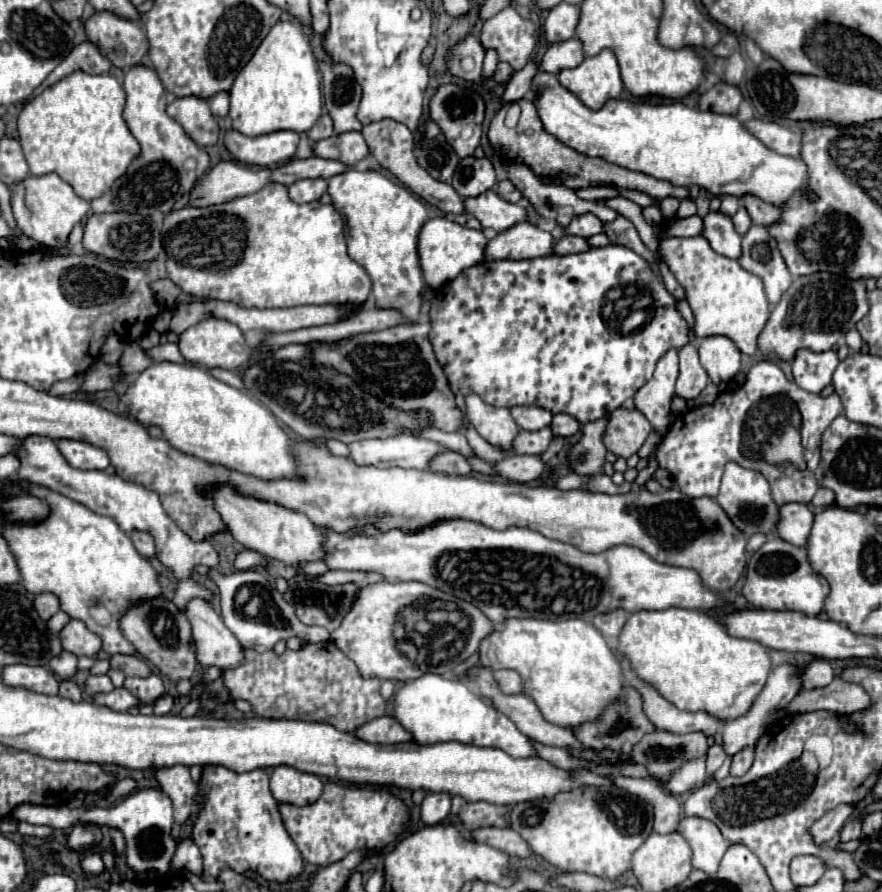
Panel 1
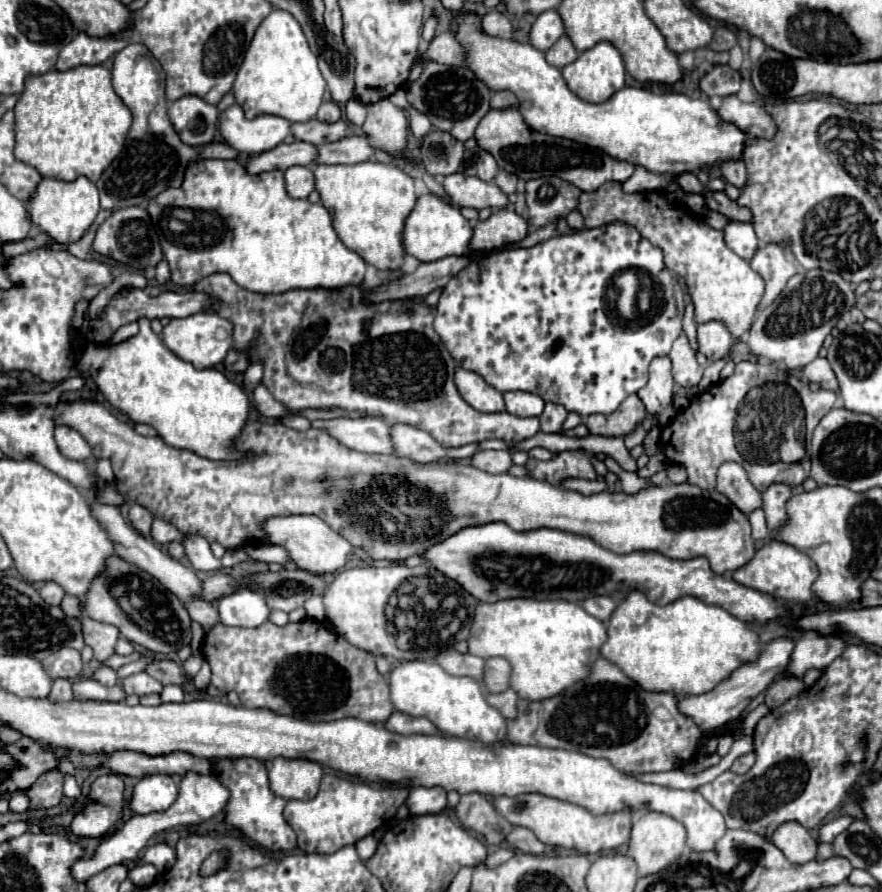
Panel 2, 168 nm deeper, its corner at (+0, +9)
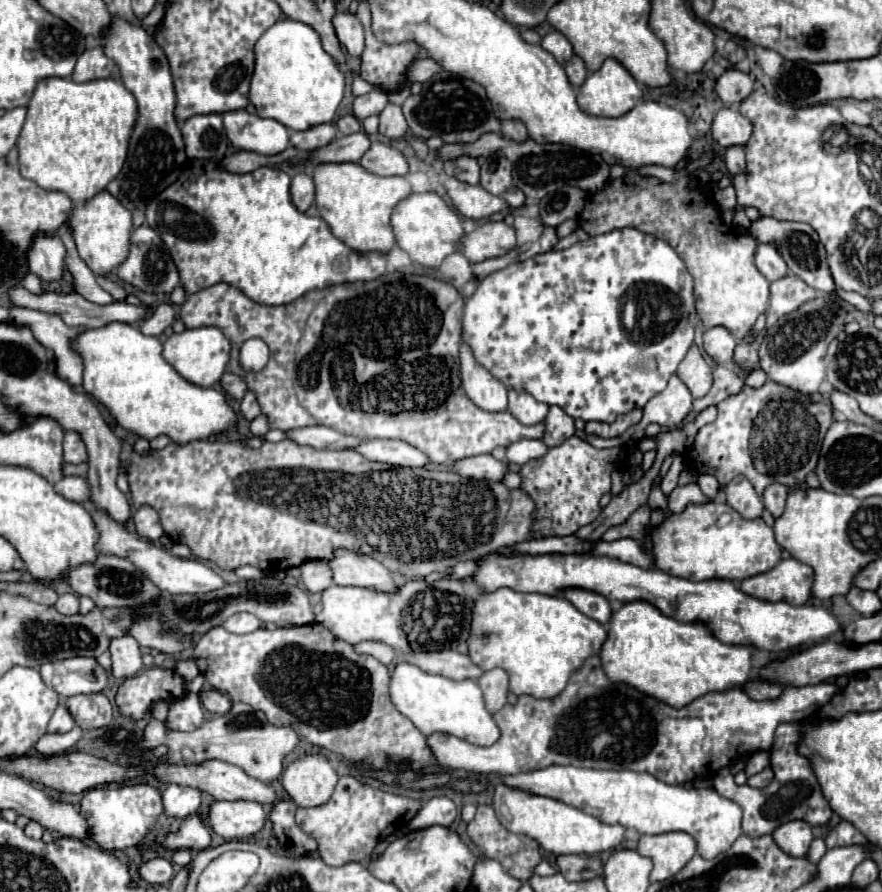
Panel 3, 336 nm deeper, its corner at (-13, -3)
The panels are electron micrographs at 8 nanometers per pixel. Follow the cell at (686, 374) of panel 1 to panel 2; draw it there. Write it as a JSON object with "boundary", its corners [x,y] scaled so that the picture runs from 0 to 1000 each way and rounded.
{"boundary":[[[770,376],[763,385],[763,391],[759,393],[759,400],[763,405],[763,425],[772,434],[788,434],[797,423],[797,411],[793,409],[779,376]]]}

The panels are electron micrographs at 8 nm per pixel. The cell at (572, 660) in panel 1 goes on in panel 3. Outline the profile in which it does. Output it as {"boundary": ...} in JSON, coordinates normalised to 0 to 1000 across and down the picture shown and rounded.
{"boundary":[[[562,660],[560,665],[544,665],[537,674],[528,723],[531,737],[546,752],[560,748],[574,750],[580,777],[624,784],[642,770],[642,763],[660,748],[662,739],[680,732],[685,719],[687,705],[678,696],[651,683],[651,678],[639,669]]]}

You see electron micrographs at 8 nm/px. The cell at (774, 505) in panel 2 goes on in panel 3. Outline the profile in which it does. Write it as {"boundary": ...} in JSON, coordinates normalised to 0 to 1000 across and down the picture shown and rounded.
{"boundary":[[[878,541],[878,544],[871,544],[864,553],[864,559],[866,559],[866,568],[878,577],[878,580],[884,580],[887,573],[889,573],[889,566],[891,566],[891,557],[893,557],[893,546],[887,544],[887,541]]]}

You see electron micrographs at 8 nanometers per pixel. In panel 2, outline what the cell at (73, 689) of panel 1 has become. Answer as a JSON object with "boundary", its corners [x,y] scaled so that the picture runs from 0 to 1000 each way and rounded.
{"boundary":[[[62,761],[56,781],[60,786],[80,786],[83,784],[83,766],[78,761]]]}

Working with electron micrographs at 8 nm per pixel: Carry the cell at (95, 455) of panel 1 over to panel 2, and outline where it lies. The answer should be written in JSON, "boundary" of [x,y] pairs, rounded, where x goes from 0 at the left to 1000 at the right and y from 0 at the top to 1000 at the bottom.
{"boundary":[[[65,476],[62,479],[62,494],[65,494],[65,501],[67,506],[78,512],[78,515],[85,515],[85,517],[99,517],[103,515],[105,510],[105,503],[103,499],[80,479],[74,479],[74,476]]]}

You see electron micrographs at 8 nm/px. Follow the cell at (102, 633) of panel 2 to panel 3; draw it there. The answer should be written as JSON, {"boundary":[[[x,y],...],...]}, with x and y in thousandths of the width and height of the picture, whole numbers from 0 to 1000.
{"boundary":[[[150,712],[127,716],[125,732],[127,732],[127,754],[129,754],[129,759],[143,761],[143,759],[154,757],[163,748],[159,723],[156,723],[156,719],[152,719]]]}

